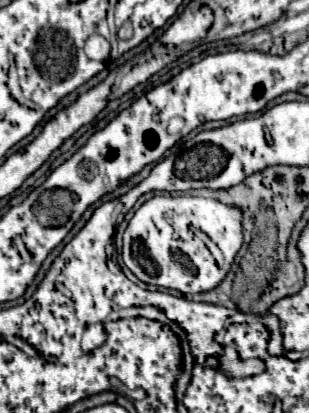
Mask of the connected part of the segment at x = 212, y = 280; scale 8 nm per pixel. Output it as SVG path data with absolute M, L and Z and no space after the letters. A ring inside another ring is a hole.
M154 196L138 208L124 232L124 264L146 284L200 294L214 290L230 272L234 256L242 248L242 210L212 198ZM200 234L212 238L224 254L224 266L216 262Z

